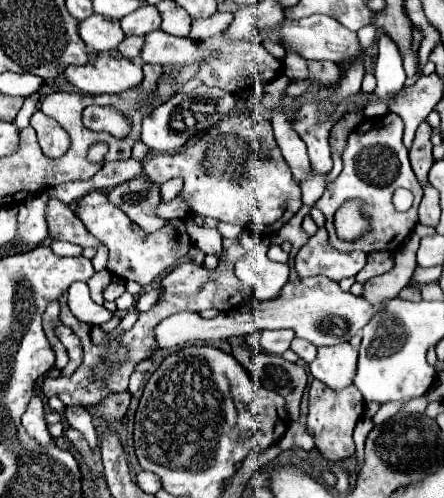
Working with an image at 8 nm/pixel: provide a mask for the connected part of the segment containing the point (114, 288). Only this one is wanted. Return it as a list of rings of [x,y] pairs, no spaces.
[[[110,283],[110,285],[104,289],[104,299],[106,299],[106,301],[116,301],[124,291],[126,291],[124,283]]]

